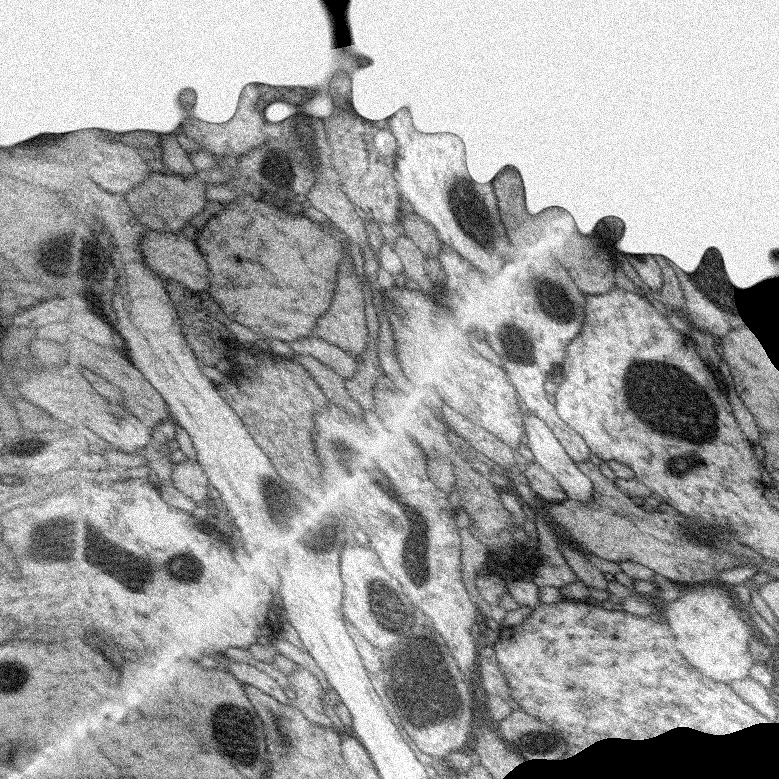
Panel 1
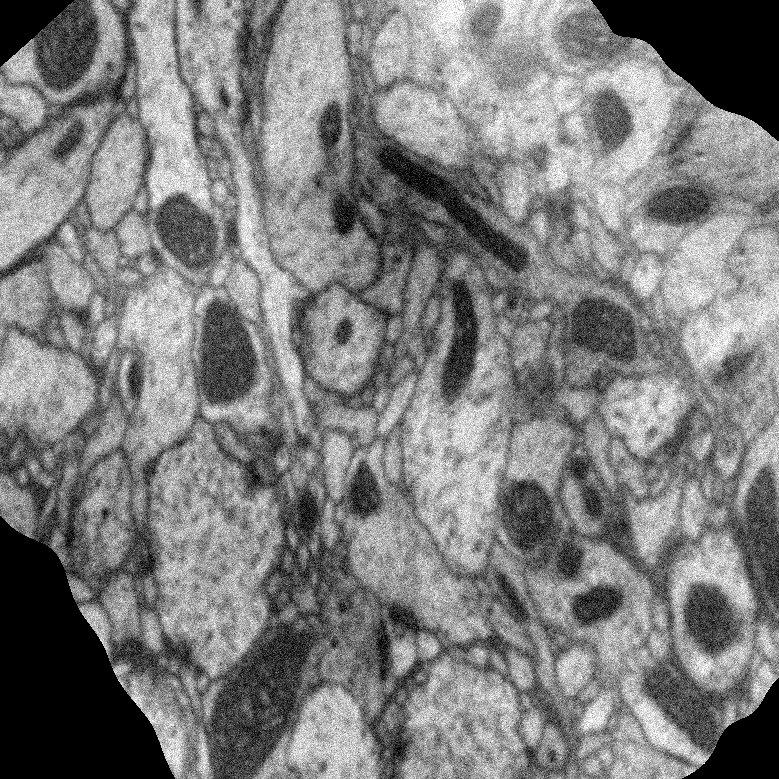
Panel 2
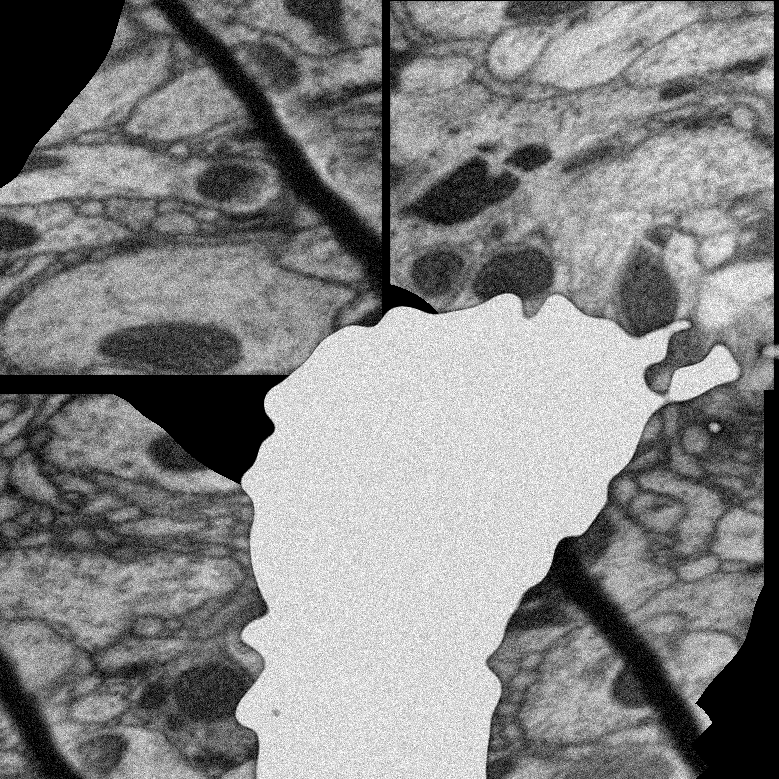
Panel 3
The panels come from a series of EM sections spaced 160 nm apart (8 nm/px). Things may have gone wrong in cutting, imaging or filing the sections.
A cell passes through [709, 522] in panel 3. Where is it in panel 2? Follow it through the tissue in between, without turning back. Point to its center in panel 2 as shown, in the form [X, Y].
[573, 670]

